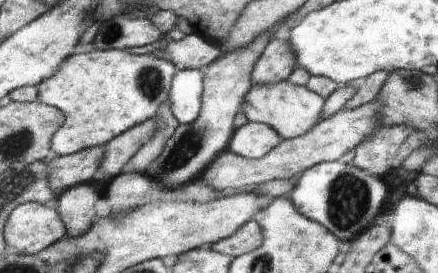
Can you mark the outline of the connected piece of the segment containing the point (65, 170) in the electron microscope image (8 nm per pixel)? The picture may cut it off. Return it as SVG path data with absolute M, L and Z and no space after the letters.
M104 146L81 149L67 156L54 155L47 163L49 186L59 194L68 188L94 182L104 155Z

